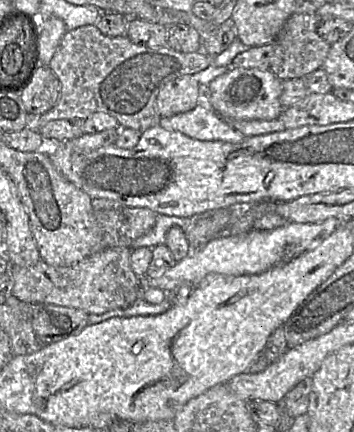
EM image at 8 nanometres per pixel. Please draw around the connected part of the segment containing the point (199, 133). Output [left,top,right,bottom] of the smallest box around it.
[159,88,245,143]

